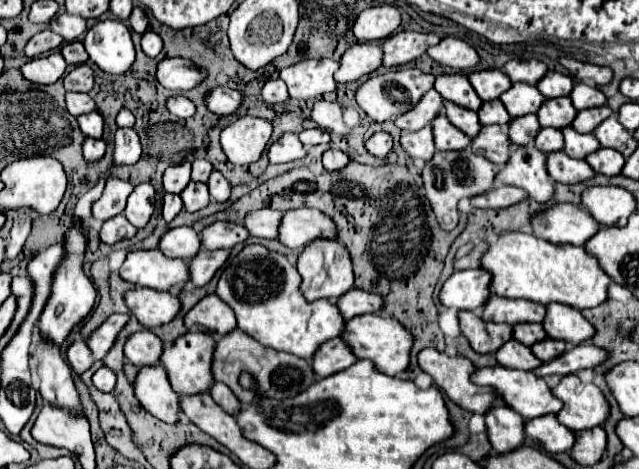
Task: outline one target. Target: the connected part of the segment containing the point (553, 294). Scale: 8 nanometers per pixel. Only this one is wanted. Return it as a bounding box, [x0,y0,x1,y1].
[482,231,612,311]

